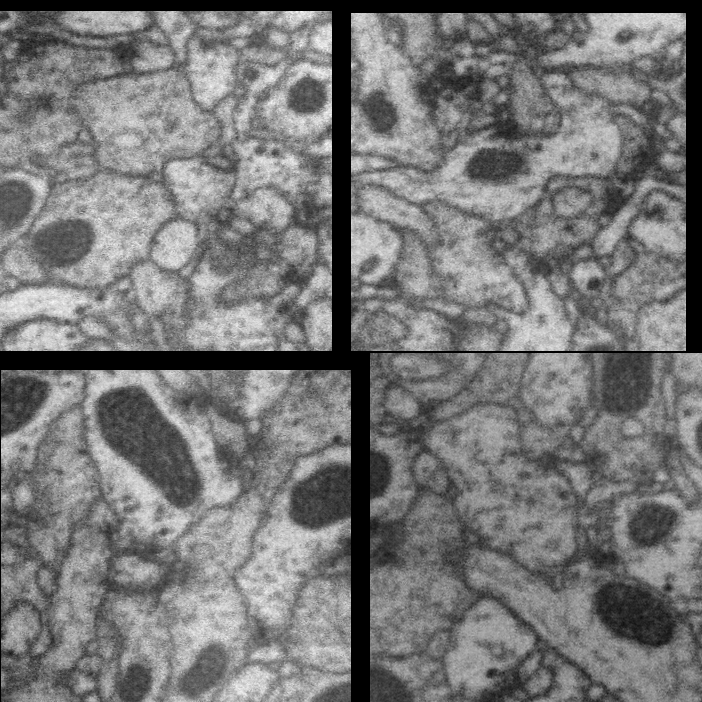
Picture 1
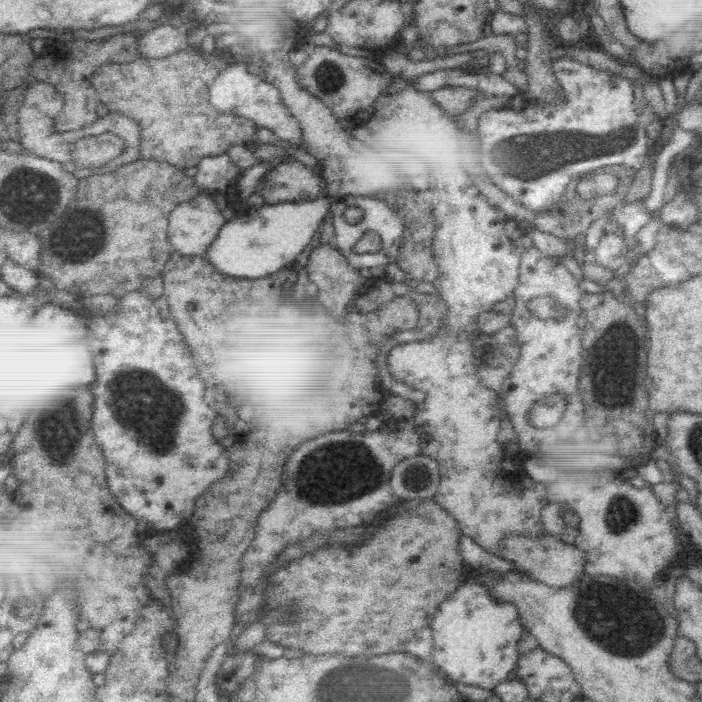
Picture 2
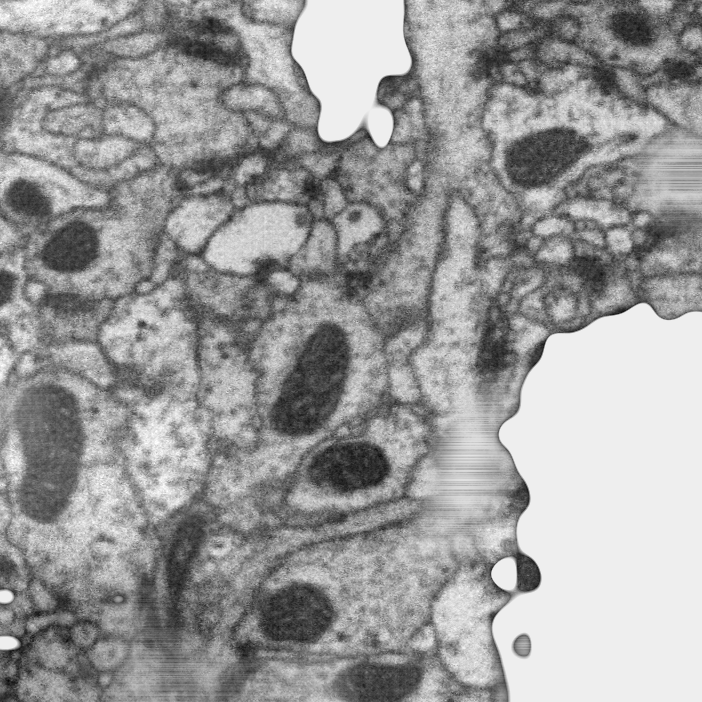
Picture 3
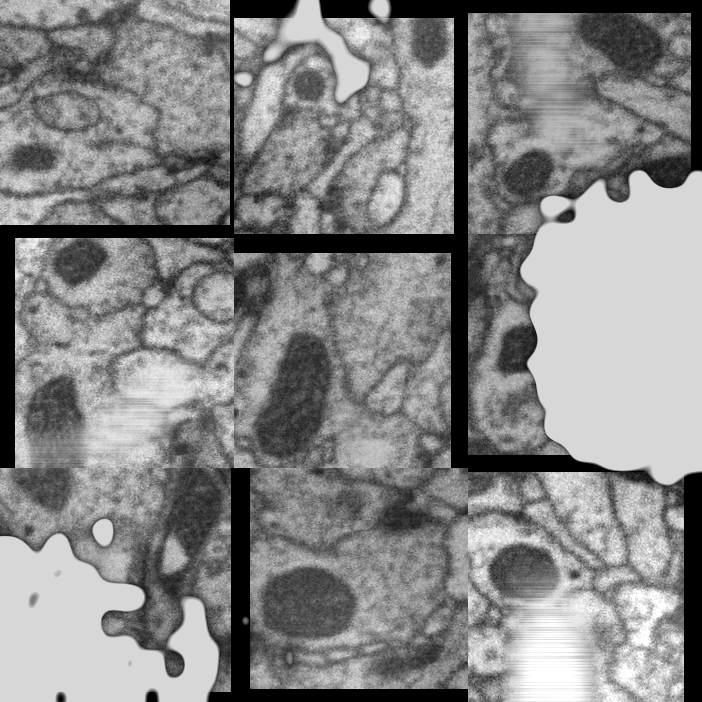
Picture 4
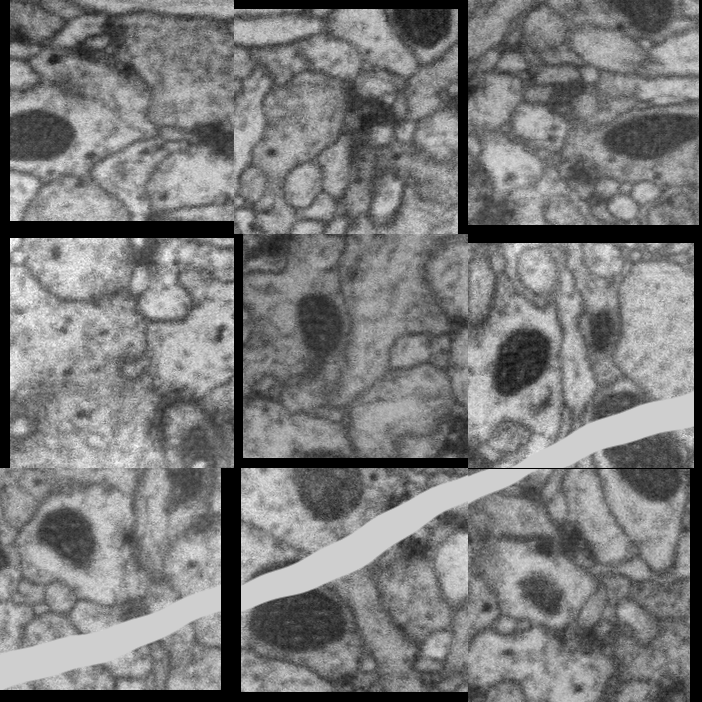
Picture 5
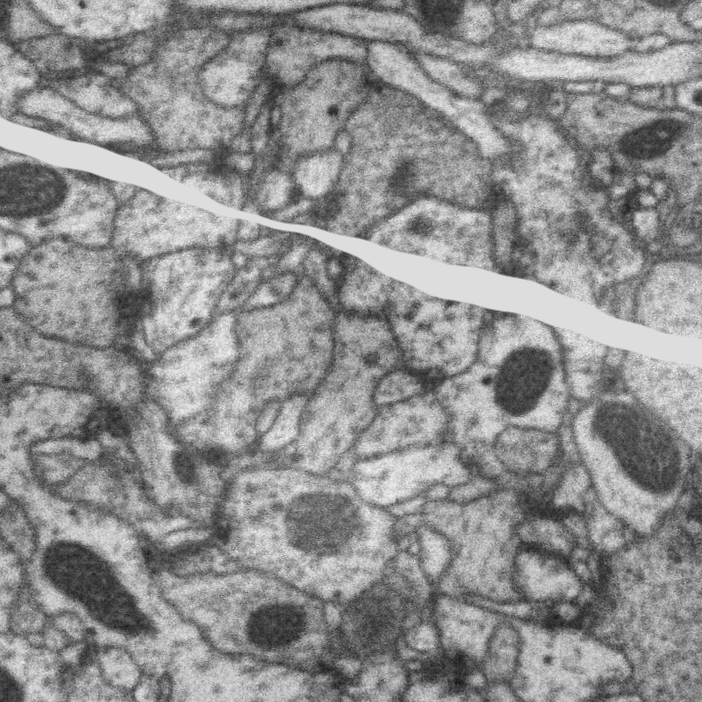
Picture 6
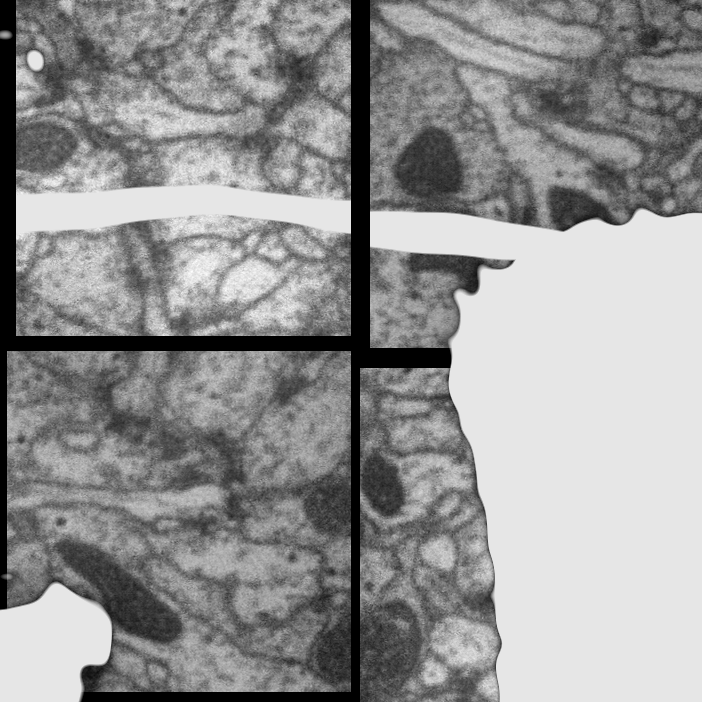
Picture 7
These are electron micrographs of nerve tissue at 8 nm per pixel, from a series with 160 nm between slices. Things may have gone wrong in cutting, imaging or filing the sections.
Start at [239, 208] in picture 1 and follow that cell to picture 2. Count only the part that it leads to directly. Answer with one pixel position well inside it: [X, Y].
[291, 182]

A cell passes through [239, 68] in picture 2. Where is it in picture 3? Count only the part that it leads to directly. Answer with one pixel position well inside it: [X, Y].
[255, 98]

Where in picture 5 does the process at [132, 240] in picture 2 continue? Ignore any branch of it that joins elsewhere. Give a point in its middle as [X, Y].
[76, 249]

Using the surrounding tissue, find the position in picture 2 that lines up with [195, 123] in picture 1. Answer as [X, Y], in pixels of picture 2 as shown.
[215, 112]

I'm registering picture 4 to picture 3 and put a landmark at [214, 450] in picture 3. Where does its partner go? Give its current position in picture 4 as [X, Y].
[228, 453]

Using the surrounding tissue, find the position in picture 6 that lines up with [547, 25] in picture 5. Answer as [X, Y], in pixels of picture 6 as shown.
[563, 31]

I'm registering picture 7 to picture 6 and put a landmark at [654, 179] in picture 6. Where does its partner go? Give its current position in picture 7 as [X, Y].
[666, 183]

